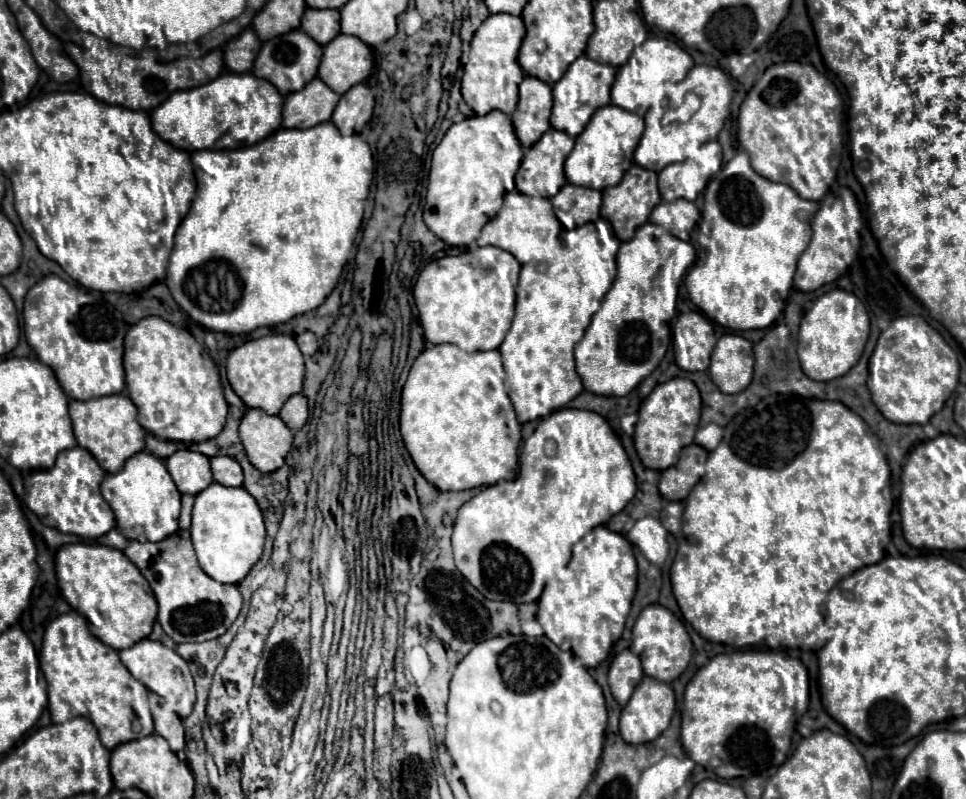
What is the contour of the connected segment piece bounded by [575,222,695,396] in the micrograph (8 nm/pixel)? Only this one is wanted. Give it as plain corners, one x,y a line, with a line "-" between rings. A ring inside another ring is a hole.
651,222
641,226
633,240
621,244
617,252
617,278
605,294
601,308
591,318
583,340
575,346
575,364
585,390
601,396
625,396
657,368
671,342
671,320
677,314
679,284
693,262
695,248
689,242
673,238
665,228

